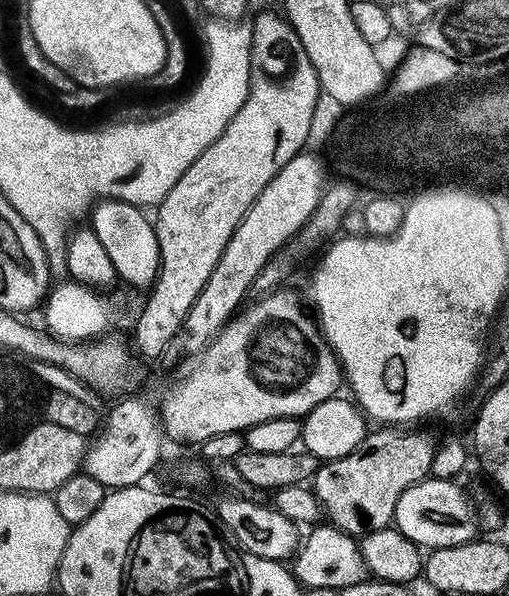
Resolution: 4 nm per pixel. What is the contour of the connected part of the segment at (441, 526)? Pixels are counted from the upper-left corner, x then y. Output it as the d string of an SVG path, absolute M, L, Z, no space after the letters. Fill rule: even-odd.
M427 477L404 489L404 493L400 493L400 501L396 501L393 521L396 530L422 549L455 547L461 543L469 543L476 535L476 511L475 508L474 511L470 508L469 497L454 483L457 482L453 478Z

